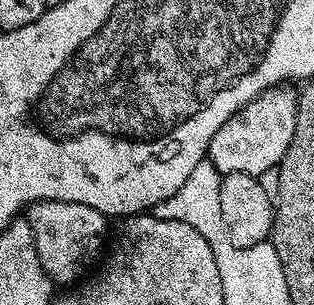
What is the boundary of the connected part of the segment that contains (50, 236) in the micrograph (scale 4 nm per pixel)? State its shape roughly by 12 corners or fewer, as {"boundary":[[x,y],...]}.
{"boundary":[[75,201],[25,210],[40,267],[79,280],[101,243],[103,213]]}

